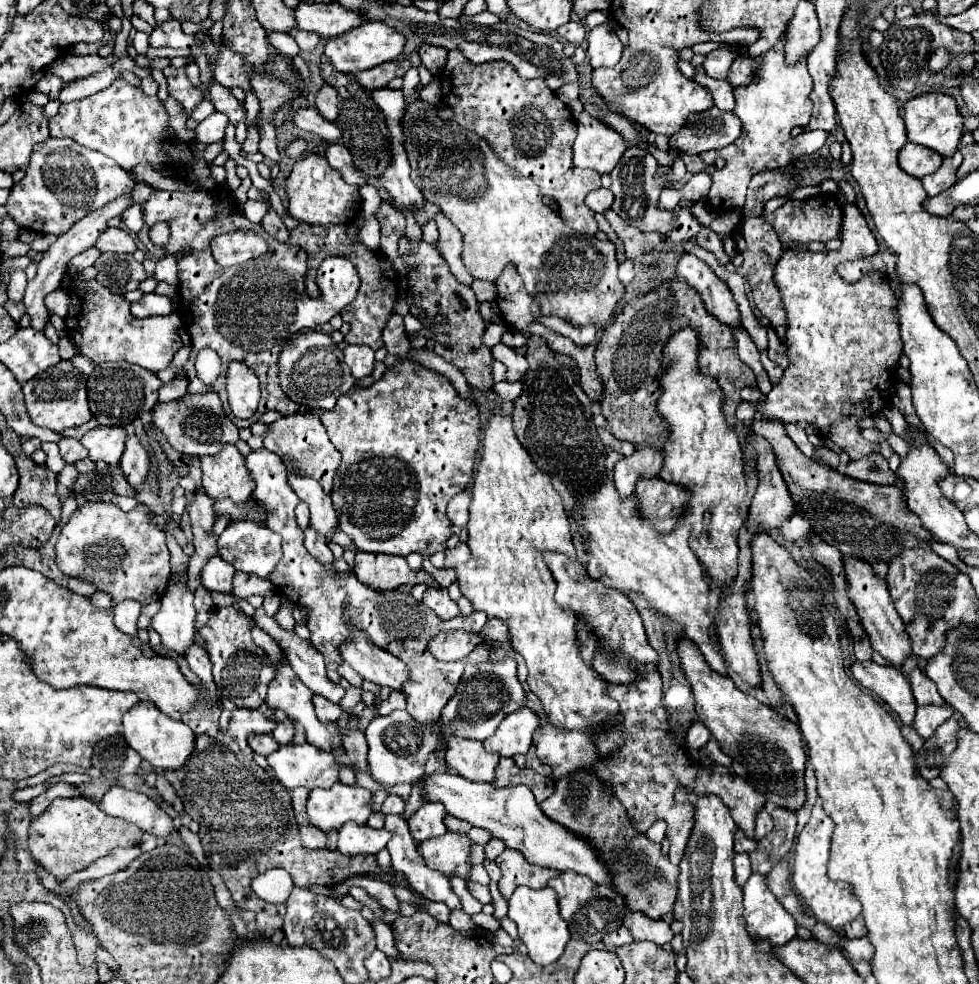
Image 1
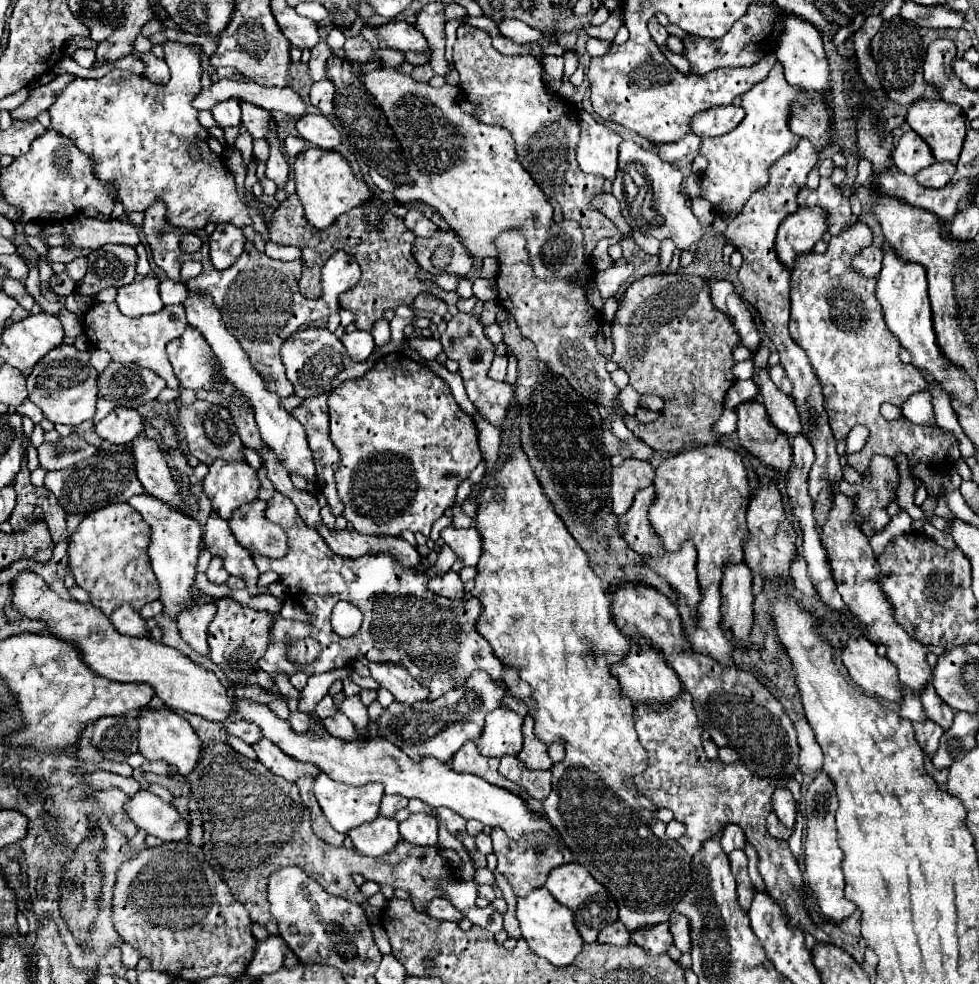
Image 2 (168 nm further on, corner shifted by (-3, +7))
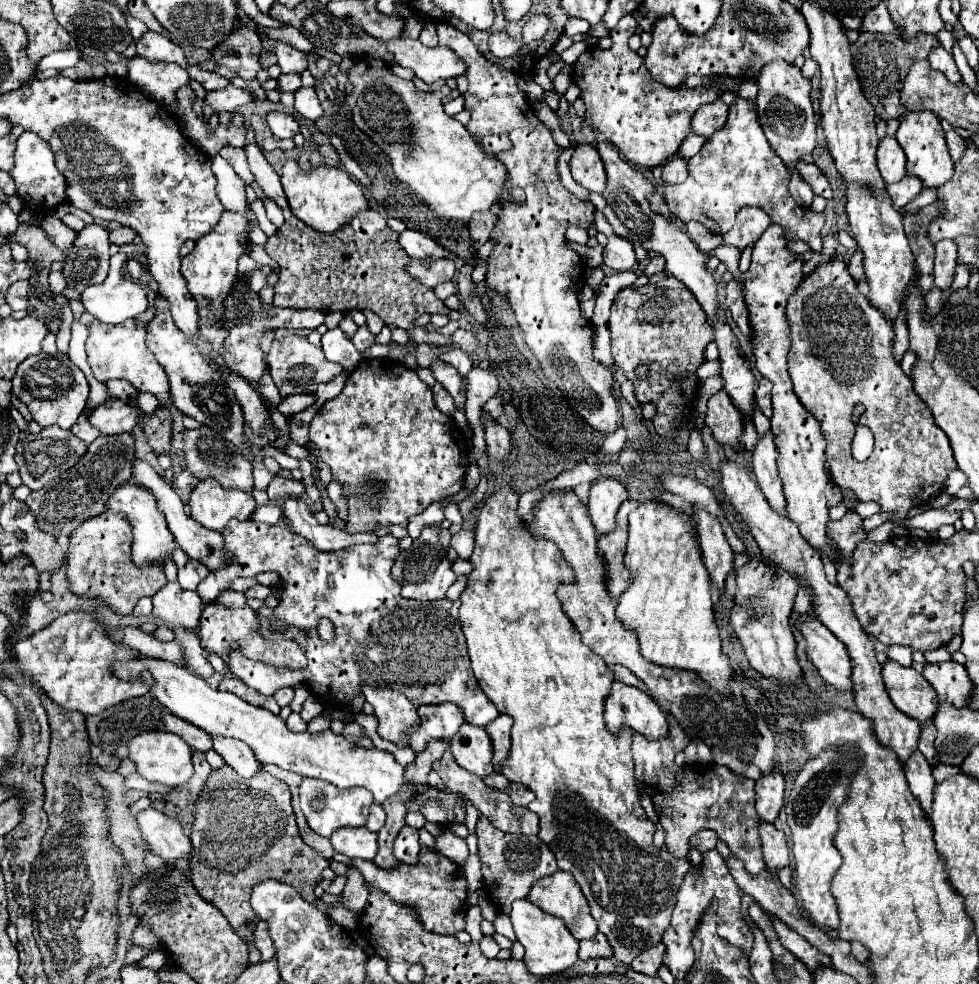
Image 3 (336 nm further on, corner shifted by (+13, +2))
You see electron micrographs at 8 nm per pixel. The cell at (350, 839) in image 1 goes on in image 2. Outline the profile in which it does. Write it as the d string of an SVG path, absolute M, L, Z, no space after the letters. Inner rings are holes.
M378 817L370 823L364 823L352 831L348 831L348 837L354 843L354 849L368 857L386 855L388 851L394 851L396 843L400 841L398 833L398 821L388 817Z

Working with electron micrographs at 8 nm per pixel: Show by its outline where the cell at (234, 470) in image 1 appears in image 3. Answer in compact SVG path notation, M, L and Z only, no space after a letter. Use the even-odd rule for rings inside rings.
M206 478L196 484L196 488L190 494L190 508L192 518L216 532L222 532L222 528L232 520L248 520L256 502L254 498L236 488L222 488L218 480Z

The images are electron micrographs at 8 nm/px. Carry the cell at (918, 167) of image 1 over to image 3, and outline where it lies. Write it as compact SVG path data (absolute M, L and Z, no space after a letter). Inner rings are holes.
M884 136L880 140L876 158L878 158L878 170L886 184L898 182L906 176L906 156L896 138Z

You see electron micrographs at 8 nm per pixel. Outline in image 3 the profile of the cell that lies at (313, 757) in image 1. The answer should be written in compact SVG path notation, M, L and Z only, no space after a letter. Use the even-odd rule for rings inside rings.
M216 736L212 748L226 760L228 766L232 766L244 778L252 778L256 772L262 770L262 764L252 754L252 750L248 748L248 744L236 740L236 738Z

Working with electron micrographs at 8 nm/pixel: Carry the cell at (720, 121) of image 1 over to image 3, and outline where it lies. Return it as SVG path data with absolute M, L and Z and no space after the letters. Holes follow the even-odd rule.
M718 98L712 104L704 104L692 118L692 132L700 136L712 136L728 118L728 106Z

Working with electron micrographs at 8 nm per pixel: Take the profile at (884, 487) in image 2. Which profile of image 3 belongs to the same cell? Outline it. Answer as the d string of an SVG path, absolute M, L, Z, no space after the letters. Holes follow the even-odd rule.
M856 512L844 514L840 520L828 524L828 536L836 542L840 548L840 560L846 560L852 556L856 544L866 538L866 530L862 528L862 516Z

